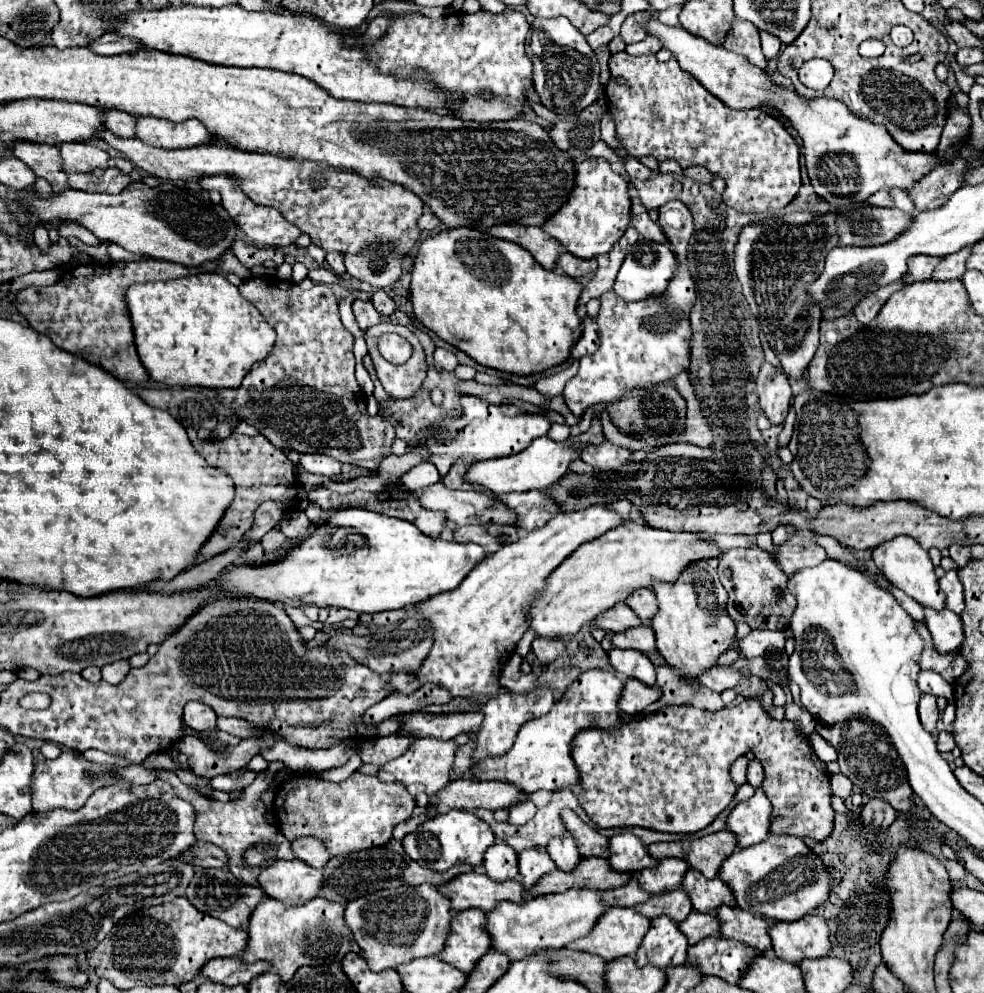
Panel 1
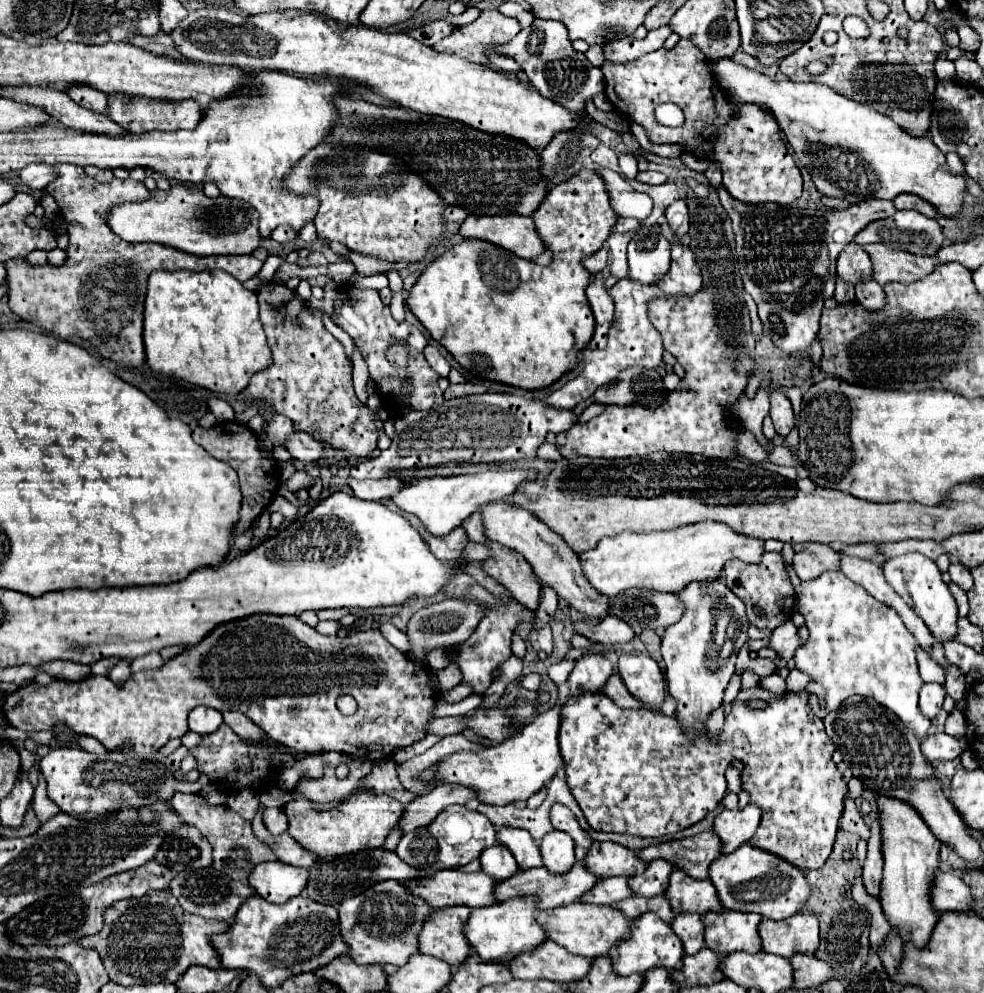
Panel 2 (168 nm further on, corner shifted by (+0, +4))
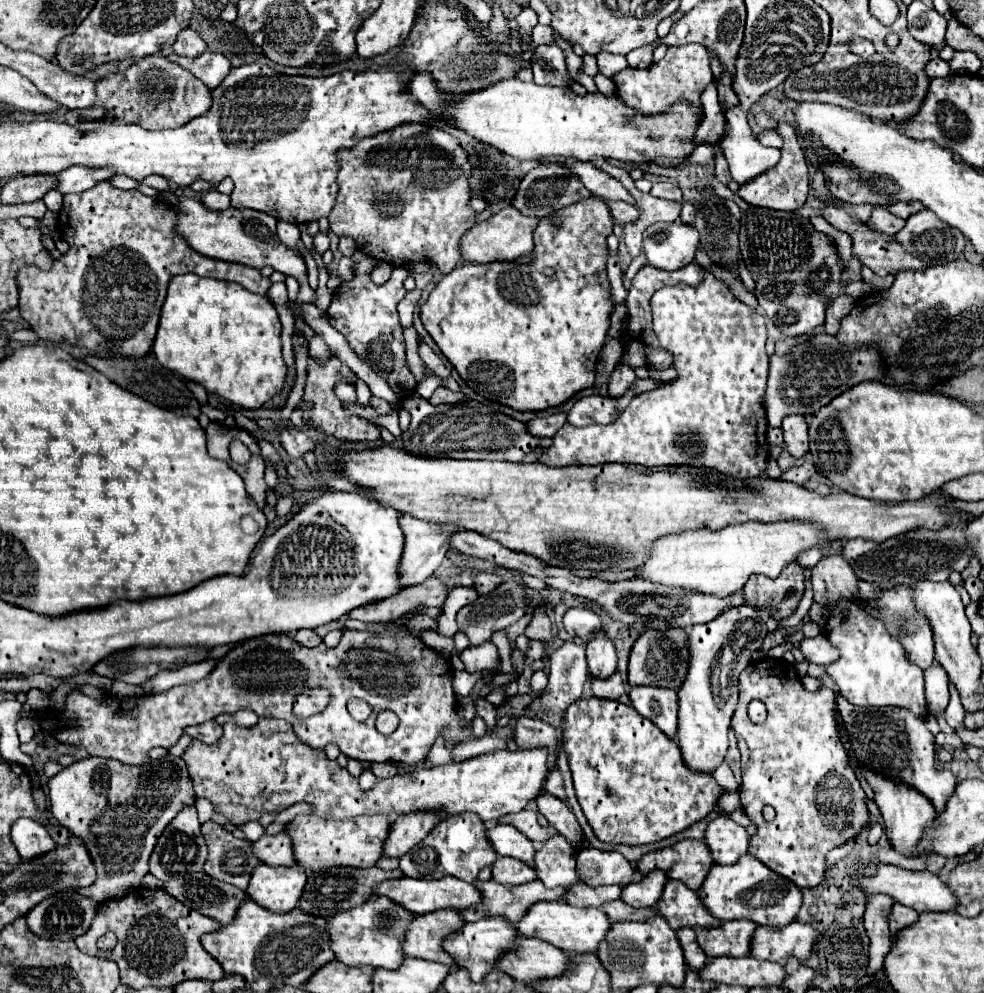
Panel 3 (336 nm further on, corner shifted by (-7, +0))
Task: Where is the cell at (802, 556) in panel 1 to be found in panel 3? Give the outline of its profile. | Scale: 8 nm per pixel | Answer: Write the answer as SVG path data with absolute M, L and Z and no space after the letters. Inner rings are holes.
M826 556L822 558L810 574L814 602L832 604L840 596L858 600L858 578L852 572L848 560L844 556Z

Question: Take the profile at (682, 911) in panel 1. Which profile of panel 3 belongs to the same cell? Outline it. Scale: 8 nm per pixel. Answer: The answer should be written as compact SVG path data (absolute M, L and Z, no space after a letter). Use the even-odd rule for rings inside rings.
M616 900L612 904L606 904L604 906L604 912L606 916L610 918L610 922L624 922L624 920L646 920L646 918L652 918L658 914L656 908L634 908L634 906L628 906L626 902L622 900Z

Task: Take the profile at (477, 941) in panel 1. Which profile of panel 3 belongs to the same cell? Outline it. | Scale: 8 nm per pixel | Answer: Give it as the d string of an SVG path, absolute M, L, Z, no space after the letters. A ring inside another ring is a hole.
M436 910L420 914L408 928L404 954L424 960L434 960L456 970L456 962L448 952L444 952L442 942L446 940L448 934L460 930L464 924L466 920L458 910Z

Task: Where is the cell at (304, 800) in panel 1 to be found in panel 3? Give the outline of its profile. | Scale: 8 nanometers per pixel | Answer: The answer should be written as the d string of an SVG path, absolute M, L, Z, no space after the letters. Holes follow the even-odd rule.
M384 814L356 816L350 820L324 820L324 822L314 822L308 820L308 816L298 816L296 820L290 822L286 830L288 834L292 834L294 856L298 864L316 872L332 866L356 866L356 868L374 866L384 852L384 842L390 834L390 826L392 822Z

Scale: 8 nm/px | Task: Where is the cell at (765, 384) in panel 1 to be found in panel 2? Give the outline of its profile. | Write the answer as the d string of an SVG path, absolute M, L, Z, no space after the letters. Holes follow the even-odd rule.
M783 392L771 394L771 420L779 436L787 436L795 426L795 414L791 410L791 402Z

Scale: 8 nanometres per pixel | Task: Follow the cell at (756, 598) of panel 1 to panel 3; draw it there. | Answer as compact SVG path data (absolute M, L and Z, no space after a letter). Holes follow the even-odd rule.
M792 562L774 580L762 574L752 574L742 590L746 604L780 622L792 616L798 608L804 594L804 570Z

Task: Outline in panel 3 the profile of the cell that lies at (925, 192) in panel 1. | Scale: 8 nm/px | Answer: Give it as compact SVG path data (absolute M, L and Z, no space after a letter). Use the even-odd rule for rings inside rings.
M896 202L896 204L892 204L892 206L888 206L888 210L892 212L892 214L896 214L898 218L908 218L908 216L912 216L912 214L916 214L916 212L920 212L924 206L920 204L920 202L910 202L910 204L906 204L906 202Z

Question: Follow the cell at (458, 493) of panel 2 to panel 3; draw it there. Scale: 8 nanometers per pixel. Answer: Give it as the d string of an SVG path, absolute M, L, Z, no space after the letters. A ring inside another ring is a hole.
M400 514L400 526L406 536L404 544L404 556L400 562L400 574L402 574L402 588L414 586L424 582L428 576L434 574L434 570L444 562L446 552L450 550L450 536L452 530L458 530L454 524L438 524L432 520L418 520L412 514Z

